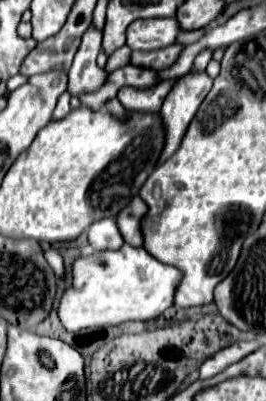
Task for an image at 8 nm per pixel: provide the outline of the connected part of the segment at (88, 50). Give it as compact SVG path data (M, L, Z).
M87 30L81 38L81 46L73 58L71 70L69 70L69 82L67 92L71 96L81 96L85 92L95 92L103 84L107 84L107 70L99 68L95 64L97 54L101 52L101 34L95 34L95 30Z

